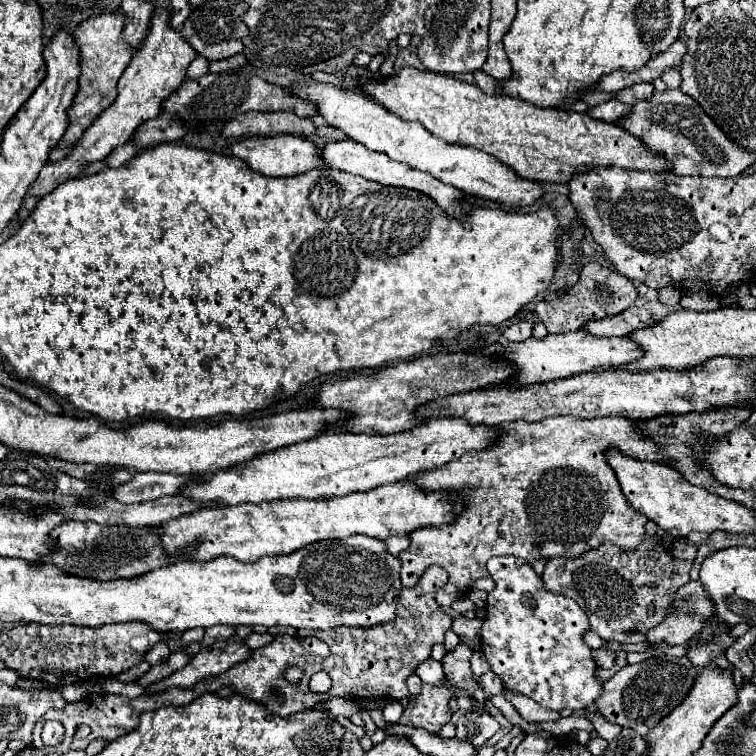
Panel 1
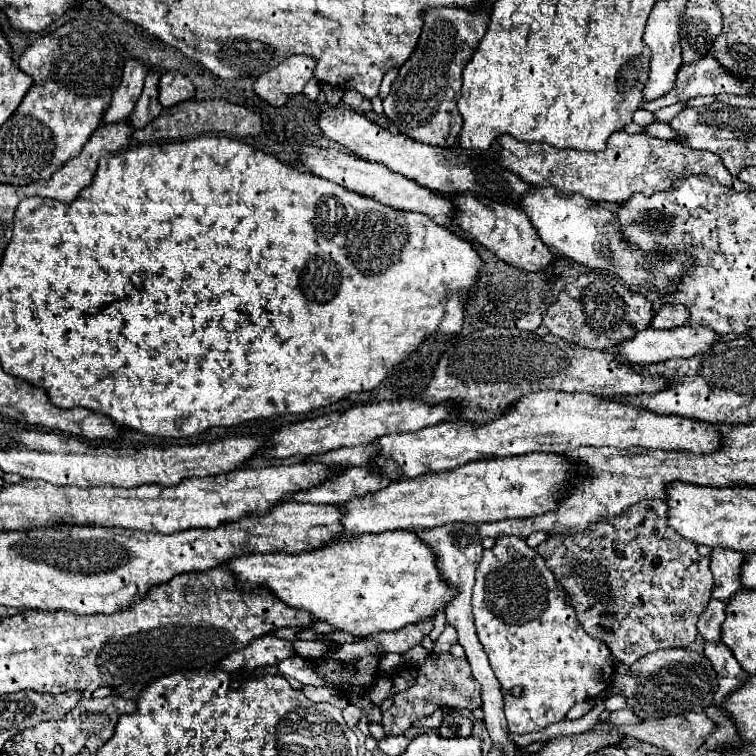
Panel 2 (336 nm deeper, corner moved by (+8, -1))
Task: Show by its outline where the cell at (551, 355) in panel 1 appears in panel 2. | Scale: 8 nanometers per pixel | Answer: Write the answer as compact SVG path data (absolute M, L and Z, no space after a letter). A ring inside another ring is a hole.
M683 325L683 327L675 327L675 329L645 329L639 331L633 339L629 339L627 343L617 345L617 353L619 359L631 365L651 365L651 363L663 363L675 357L695 357L701 355L703 351L709 351L715 343L719 341L719 335L715 331L711 331L711 327L691 327L691 325Z

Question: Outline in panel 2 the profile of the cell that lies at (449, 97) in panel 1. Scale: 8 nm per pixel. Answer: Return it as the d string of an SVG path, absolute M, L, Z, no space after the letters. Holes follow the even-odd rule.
M617 131L609 137L605 151L575 151L575 149L557 149L547 143L527 143L517 141L511 135L499 137L501 151L493 157L515 171L527 183L535 187L557 187L559 191L581 193L595 201L609 201L609 203L623 203L631 199L633 193L653 195L657 191L665 191L677 179L685 179L687 175L709 175L715 177L721 185L735 189L735 191L751 191L747 183L739 177L733 177L721 163L719 155L711 151L697 151L689 145L681 145L677 141L663 141L651 137L647 133L631 135L625 131Z

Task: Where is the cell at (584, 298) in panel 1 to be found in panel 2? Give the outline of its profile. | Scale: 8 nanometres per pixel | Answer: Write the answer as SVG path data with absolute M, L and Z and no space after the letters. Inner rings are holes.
M593 271L577 277L559 293L557 301L547 309L543 325L551 335L577 343L579 347L613 349L615 345L631 339L637 331L647 329L653 315L651 303L641 293L629 289L611 275Z

